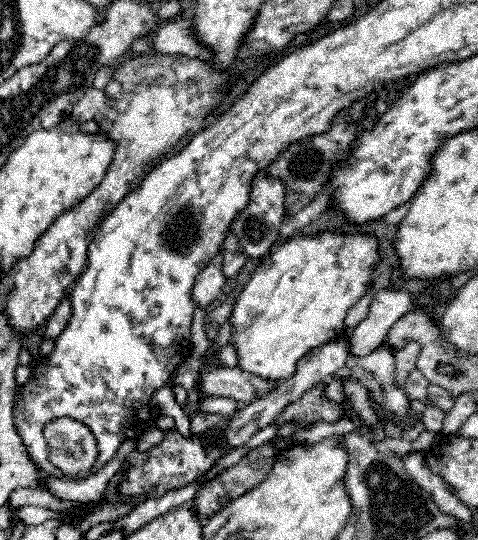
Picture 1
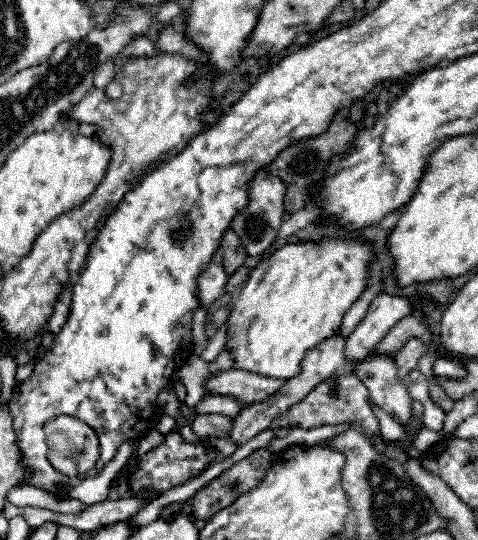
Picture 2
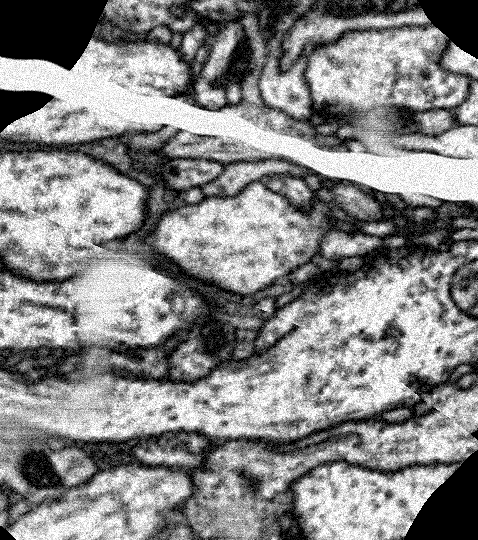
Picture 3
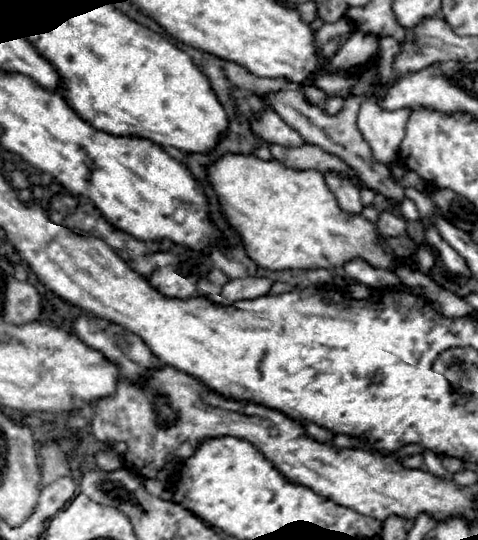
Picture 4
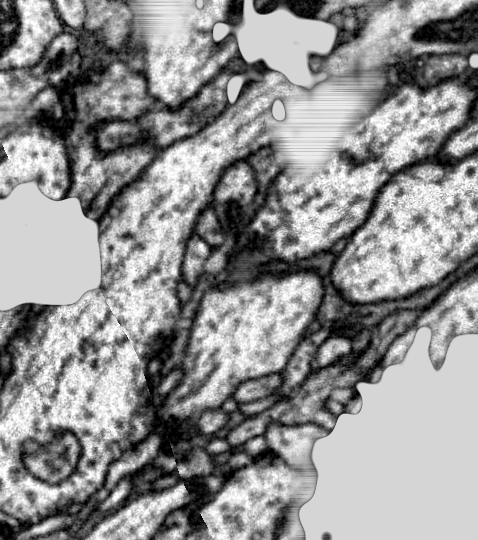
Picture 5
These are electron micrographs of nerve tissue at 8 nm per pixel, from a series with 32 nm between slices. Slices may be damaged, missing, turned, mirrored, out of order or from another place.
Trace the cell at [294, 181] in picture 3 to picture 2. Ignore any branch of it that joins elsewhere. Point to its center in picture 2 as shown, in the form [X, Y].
[252, 388]

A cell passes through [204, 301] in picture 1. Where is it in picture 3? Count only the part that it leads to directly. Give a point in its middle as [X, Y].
[275, 327]

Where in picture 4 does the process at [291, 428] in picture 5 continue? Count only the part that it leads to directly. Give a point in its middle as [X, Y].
[385, 130]

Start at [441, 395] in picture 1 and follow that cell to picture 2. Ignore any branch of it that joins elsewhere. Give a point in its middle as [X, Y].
[440, 397]

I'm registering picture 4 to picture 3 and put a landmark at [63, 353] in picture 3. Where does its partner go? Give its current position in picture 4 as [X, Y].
[62, 189]

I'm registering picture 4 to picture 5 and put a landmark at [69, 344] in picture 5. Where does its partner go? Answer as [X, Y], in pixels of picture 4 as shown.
[367, 400]

